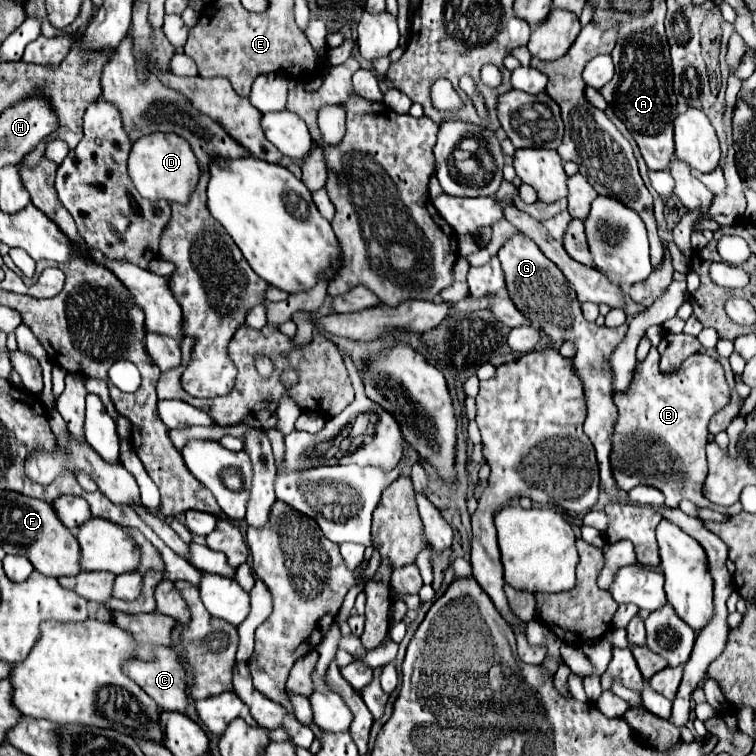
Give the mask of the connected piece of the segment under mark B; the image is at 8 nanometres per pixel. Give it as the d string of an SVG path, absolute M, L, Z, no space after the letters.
M652 347L647 359L639 363L639 367L635 369L635 377L631 385L623 393L613 395L613 401L619 409L619 419L613 433L613 453L611 453L613 477L617 485L621 485L623 491L631 491L635 485L657 487L663 491L667 507L679 507L683 499L689 499L697 507L711 507L713 511L719 511L723 515L741 513L740 501L731 507L719 507L709 499L705 499L701 493L703 481L707 477L707 457L705 457L705 445L709 435L707 423L719 409L723 409L729 403L729 387L721 363L705 353L695 353L687 357L679 369L665 375L659 367L659 361L658 350Z

